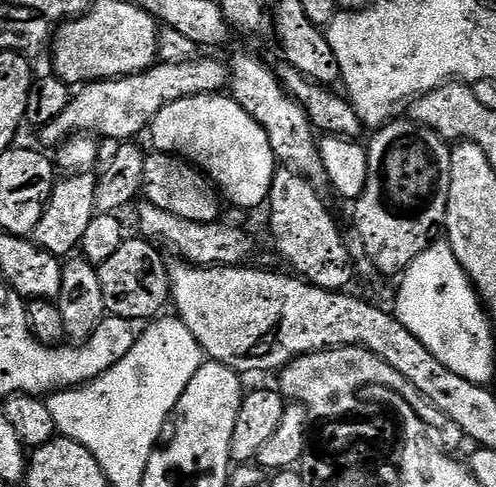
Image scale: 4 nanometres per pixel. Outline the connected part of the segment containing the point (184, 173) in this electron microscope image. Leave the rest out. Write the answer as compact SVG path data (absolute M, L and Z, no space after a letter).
M150 152L143 163L143 197L146 202L163 211L171 211L171 215L179 215L179 219L191 219L191 223L211 223L217 221L223 213L223 198L216 185L197 168L183 157L171 153Z

